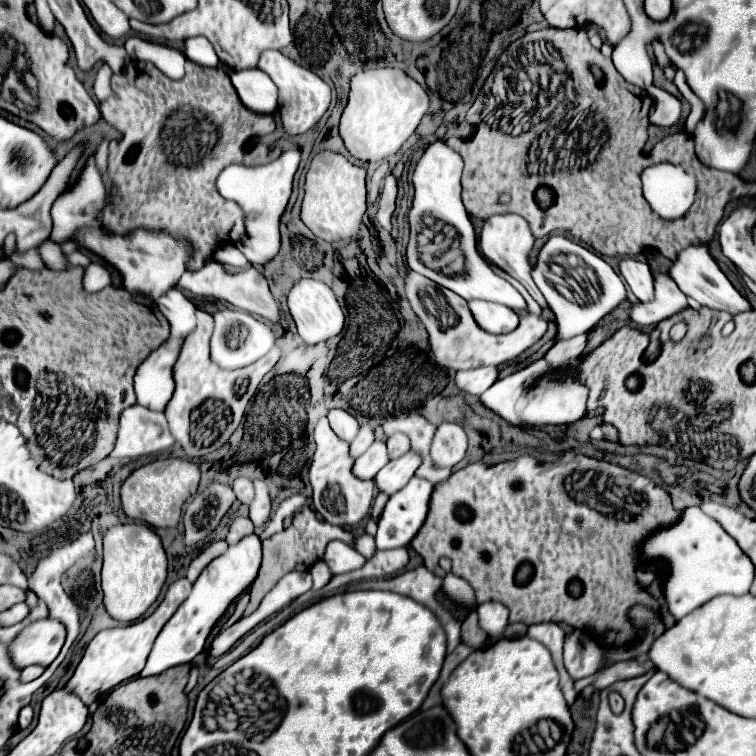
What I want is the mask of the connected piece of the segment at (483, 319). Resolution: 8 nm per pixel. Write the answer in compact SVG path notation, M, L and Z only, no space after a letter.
M471 300L469 308L471 308L477 324L491 334L507 334L519 326L517 312L503 306L503 304L485 302L485 300Z

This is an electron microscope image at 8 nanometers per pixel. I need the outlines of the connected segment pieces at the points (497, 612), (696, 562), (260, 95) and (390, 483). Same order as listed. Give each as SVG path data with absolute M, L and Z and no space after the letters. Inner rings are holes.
M485 602L477 606L479 614L479 626L489 634L489 636L501 636L505 626L507 626L507 616L509 610L501 602Z
M699 506L685 508L677 524L667 530L657 530L651 540L643 544L641 560L651 558L663 558L669 564L669 576L663 584L663 592L667 606L677 620L707 604L707 600L713 600L715 596L749 594L755 580L755 566L751 564L749 556L741 552L723 526L707 516Z
M259 68L239 70L239 98L257 114L277 112L277 88Z
M407 452L395 460L391 460L385 468L379 470L379 474L373 478L375 486L385 492L385 494L395 494L397 490L401 490L417 472L421 464L421 456L417 452Z

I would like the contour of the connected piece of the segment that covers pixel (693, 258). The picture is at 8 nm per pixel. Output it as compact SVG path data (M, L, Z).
M689 246L685 248L677 260L673 262L669 274L675 278L675 284L679 286L679 290L689 296L695 298L701 306L709 306L715 310L725 310L729 314L739 314L751 308L751 304L733 288L733 284L727 280L727 276L719 270L717 262L711 258L707 246Z

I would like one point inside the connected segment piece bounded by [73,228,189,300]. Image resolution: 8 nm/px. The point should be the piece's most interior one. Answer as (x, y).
(150, 262)

